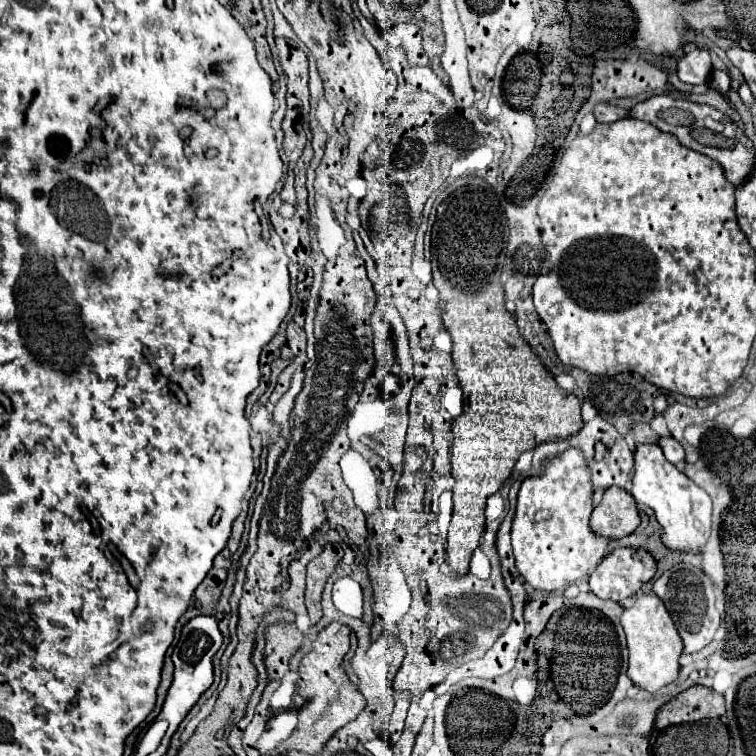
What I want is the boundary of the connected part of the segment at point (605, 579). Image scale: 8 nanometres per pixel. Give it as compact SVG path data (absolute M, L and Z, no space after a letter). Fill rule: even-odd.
M616 548L604 556L590 576L590 590L604 600L620 602L634 596L656 574L656 560L642 548Z

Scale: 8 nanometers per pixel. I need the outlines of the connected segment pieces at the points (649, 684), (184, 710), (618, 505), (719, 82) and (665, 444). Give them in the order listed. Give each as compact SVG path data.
M654 594L638 596L636 604L624 610L620 622L624 626L628 650L630 650L630 666L628 666L630 680L650 694L672 684L680 674L678 658L682 654L684 644L664 604Z
M196 616L192 618L180 634L180 642L176 644L174 652L172 652L172 662L174 662L174 682L168 690L166 702L162 707L162 712L158 718L168 720L170 728L168 734L174 734L180 726L180 722L186 718L186 714L190 712L190 708L198 702L200 694L204 690L210 688L212 684L212 676L214 676L214 668L212 668L212 658L214 654L220 650L222 646L222 632L218 628L218 622L214 616Z
M610 486L602 492L602 500L592 512L592 530L616 540L632 534L640 526L638 504L630 492Z
M714 70L710 76L710 88L714 88L720 94L726 94L730 88L730 76L724 70Z
M672 436L662 438L658 444L660 444L660 448L664 450L664 456L666 456L668 462L672 462L672 464L684 462L684 448L682 448Z

